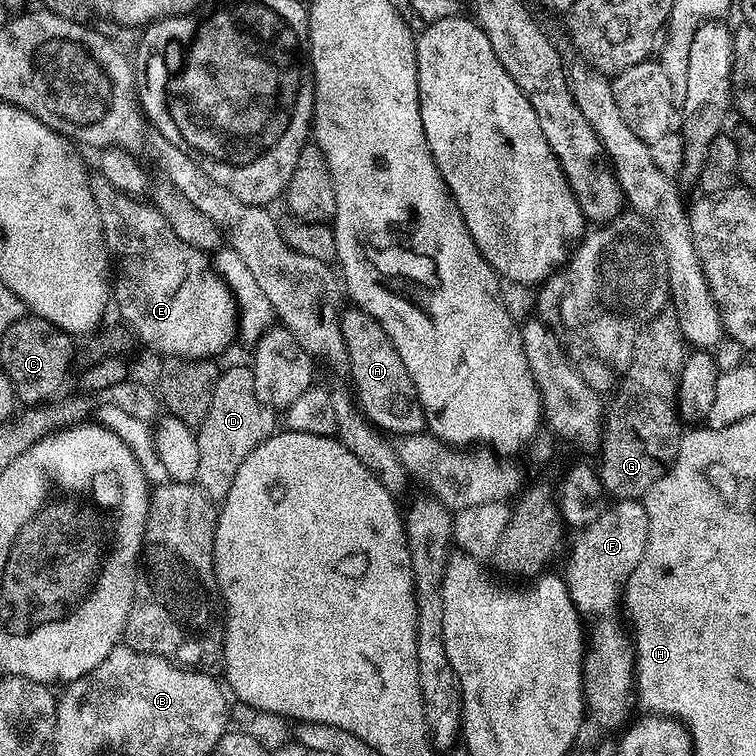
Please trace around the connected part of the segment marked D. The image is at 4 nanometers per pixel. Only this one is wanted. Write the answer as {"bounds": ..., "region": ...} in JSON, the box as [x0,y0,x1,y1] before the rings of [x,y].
{"bounds":[195,363,277,502],"region":[[[247,363],[232,364],[221,371],[210,398],[210,410],[195,429],[198,442],[198,474],[195,483],[213,502],[222,502],[230,494],[238,466],[250,458],[255,448],[277,431],[277,413],[263,404],[254,390],[254,374]]]}

